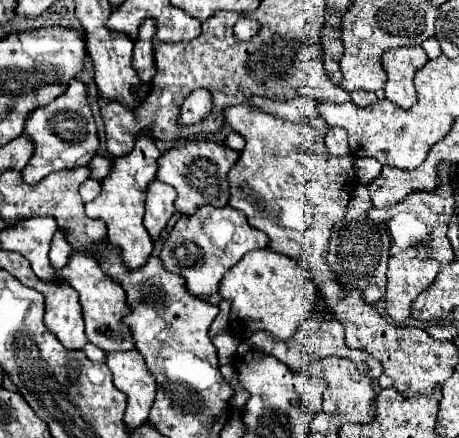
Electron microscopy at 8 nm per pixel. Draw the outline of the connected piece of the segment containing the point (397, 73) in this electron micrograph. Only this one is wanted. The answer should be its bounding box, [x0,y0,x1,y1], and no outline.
[383,47,429,109]

